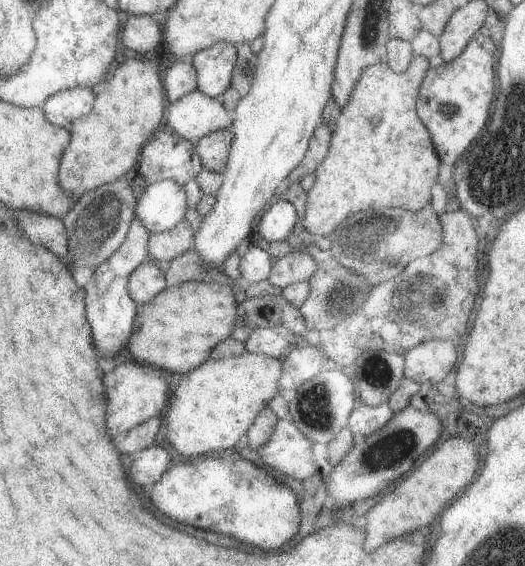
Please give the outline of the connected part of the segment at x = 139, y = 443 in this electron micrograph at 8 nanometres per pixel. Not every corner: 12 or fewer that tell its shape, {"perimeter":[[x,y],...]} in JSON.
{"perimeter":[[162,413],[124,433],[118,453],[140,453],[154,445]]}

